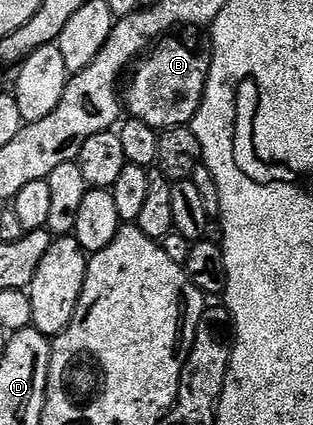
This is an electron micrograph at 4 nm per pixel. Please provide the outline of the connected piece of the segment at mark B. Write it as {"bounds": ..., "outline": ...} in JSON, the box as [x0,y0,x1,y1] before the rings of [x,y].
{"bounds":[125,35,211,131],"outline":[[[171,35],[160,40],[134,66],[127,93],[125,85],[125,105],[131,108],[130,116],[160,131],[190,126],[203,102],[211,70],[211,49],[204,42],[203,46],[199,41],[178,41],[177,38]]]}

